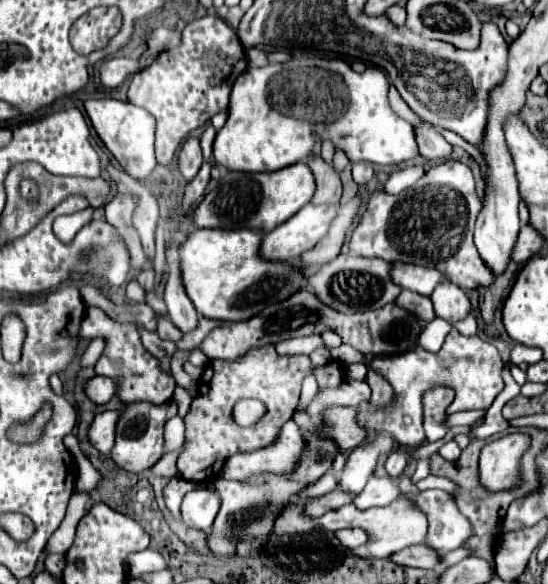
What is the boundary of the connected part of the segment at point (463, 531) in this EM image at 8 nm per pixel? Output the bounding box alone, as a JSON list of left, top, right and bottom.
[411,489,471,553]

